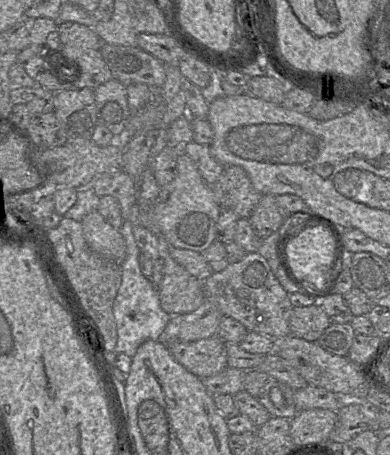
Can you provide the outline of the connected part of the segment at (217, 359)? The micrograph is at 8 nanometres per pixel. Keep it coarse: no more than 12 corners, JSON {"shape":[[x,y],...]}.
{"shape":[[214,336],[173,341],[177,362],[203,379],[228,368],[225,344]]}

